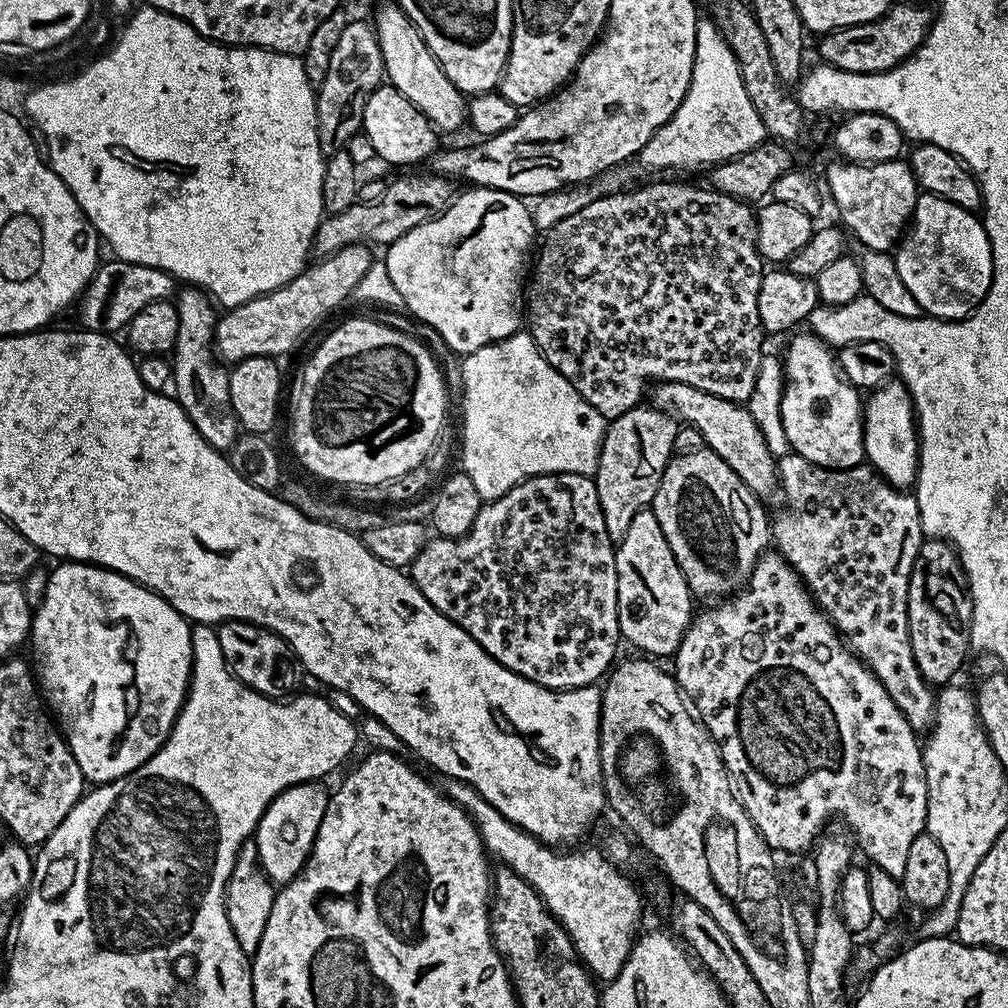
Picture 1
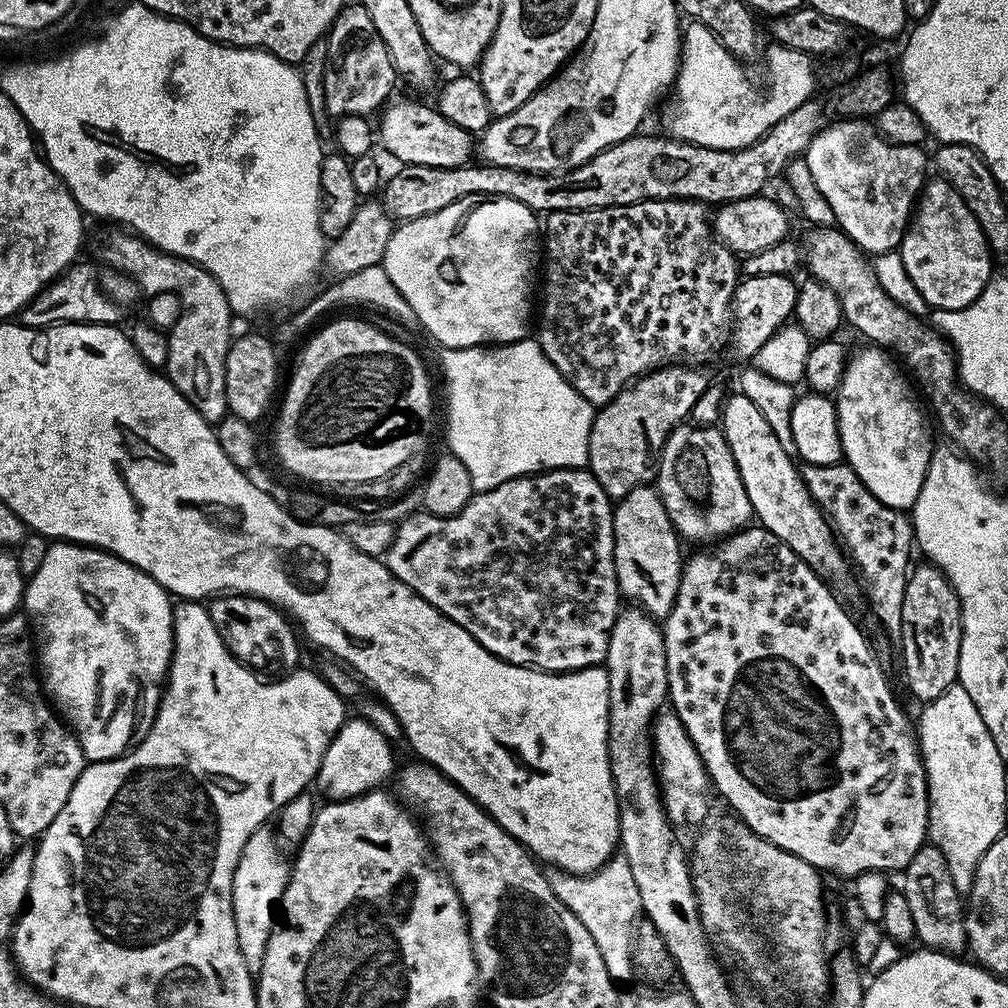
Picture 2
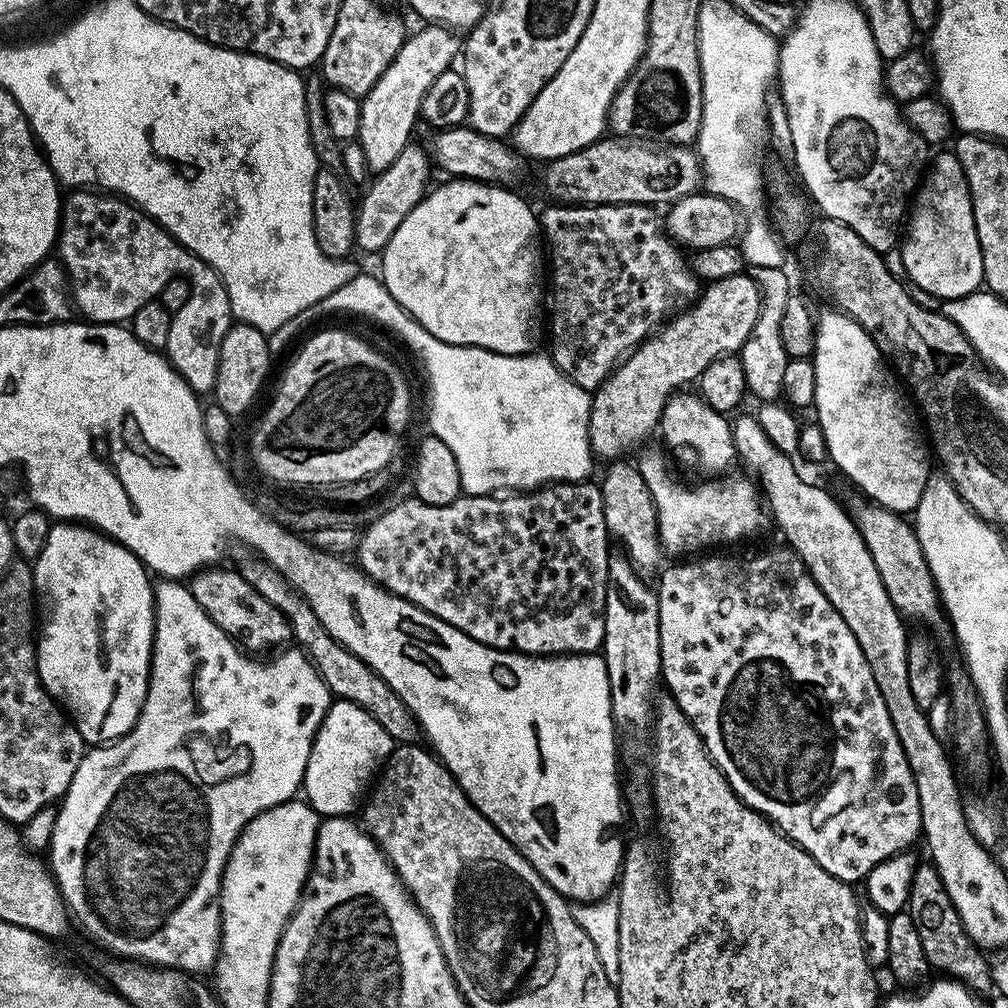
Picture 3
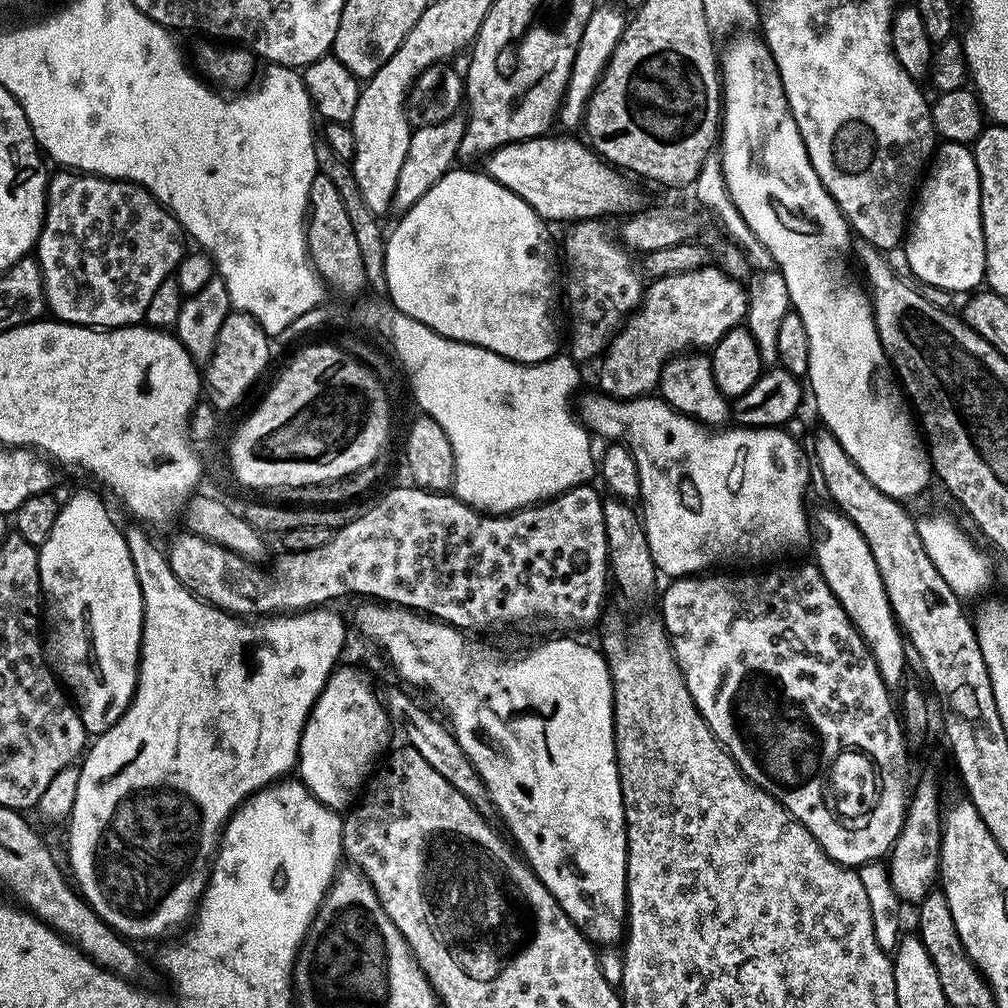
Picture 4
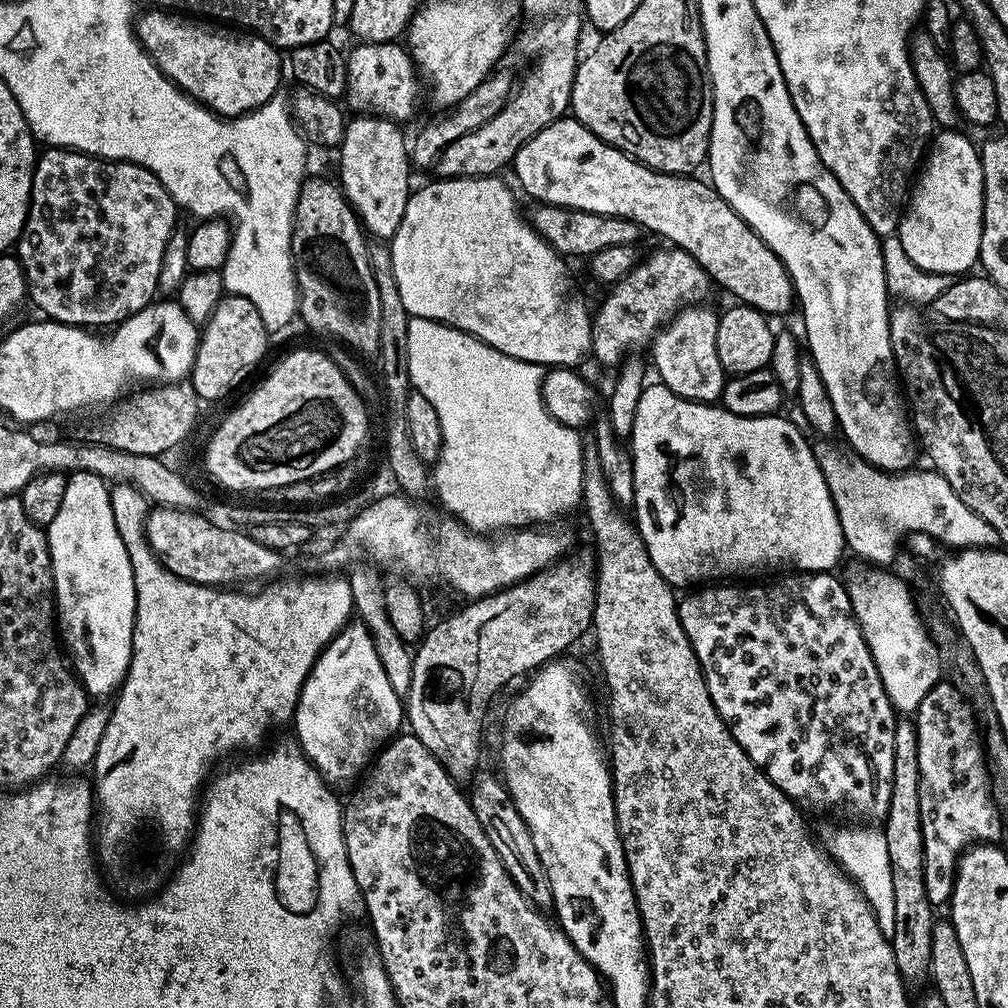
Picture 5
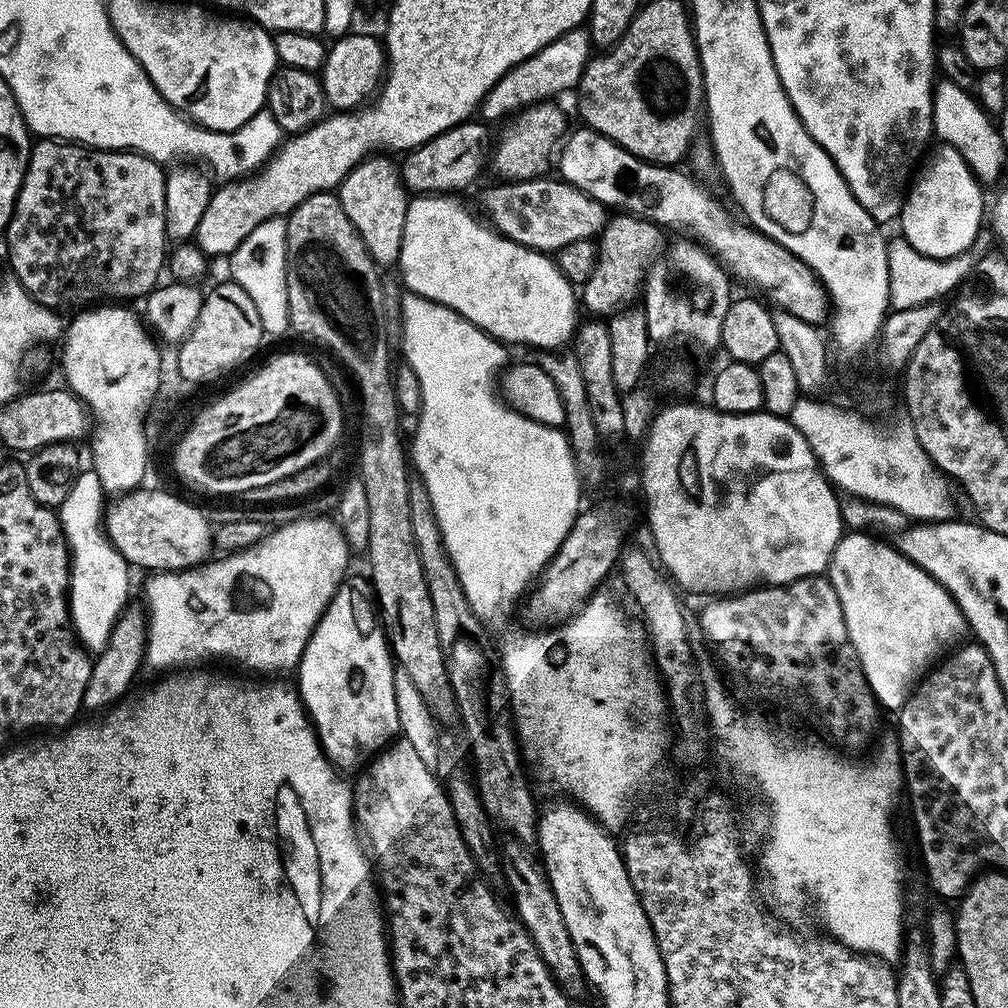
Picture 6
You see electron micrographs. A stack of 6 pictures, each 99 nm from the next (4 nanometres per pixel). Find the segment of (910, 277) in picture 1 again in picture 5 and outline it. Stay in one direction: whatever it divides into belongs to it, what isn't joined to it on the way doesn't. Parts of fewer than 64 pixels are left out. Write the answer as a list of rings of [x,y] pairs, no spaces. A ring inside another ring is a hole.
[[[960,130],[937,131],[931,137],[900,222],[902,249],[922,271],[956,278],[977,267],[983,229],[984,171],[977,145],[972,145]]]

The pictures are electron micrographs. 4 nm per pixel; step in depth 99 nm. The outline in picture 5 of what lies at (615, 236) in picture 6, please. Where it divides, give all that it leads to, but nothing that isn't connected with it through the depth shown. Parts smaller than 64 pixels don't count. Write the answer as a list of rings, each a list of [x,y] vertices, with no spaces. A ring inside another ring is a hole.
[[[663,246],[657,252],[652,252],[648,257],[641,259],[629,270],[619,281],[613,283],[607,289],[604,301],[600,304],[600,309],[595,309],[592,316],[592,351],[591,355],[596,356],[600,364],[619,365],[626,356],[633,350],[640,350],[644,344],[655,337],[656,333],[685,306],[695,305],[708,292],[710,277],[705,272],[702,265],[696,261],[688,252],[683,252],[681,248]]]

